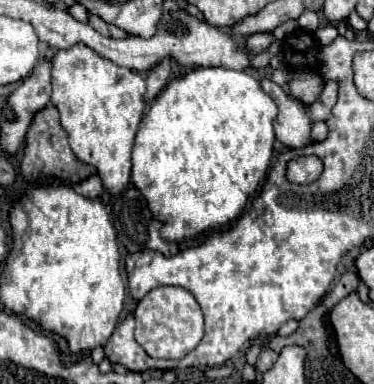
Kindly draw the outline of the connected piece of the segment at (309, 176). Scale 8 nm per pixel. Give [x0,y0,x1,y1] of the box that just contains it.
[287,156,323,184]

